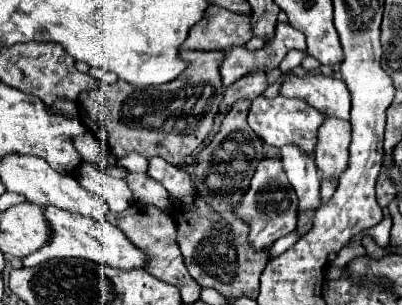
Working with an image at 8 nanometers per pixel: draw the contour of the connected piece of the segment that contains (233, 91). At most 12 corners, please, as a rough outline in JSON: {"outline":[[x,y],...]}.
{"outline":[[253,70],[225,90],[221,110],[239,98],[257,98],[267,88],[267,74]]}

